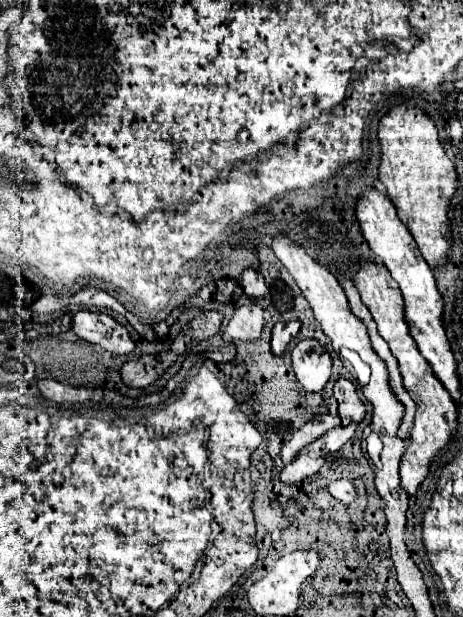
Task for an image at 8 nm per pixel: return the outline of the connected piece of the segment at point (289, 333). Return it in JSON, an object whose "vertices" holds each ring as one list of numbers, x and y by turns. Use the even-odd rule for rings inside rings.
{"vertices":[[277,322,273,326,273,338,271,338,271,352,275,356,283,354,289,342,297,336,299,332,299,322]]}

